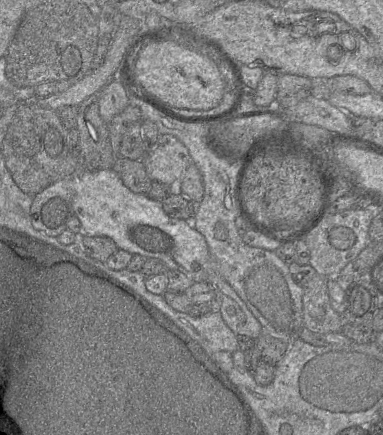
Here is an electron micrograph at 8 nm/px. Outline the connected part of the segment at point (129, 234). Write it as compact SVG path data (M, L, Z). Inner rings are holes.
M113 169L96 171L78 170L73 178L73 213L79 219L82 234L87 236L106 236L111 238L118 249L131 255L138 254L145 258L161 260L170 271L187 273L194 282L207 281L211 268L216 269L207 242L190 221L169 216L162 207L162 202L151 199L147 194L132 192Z

